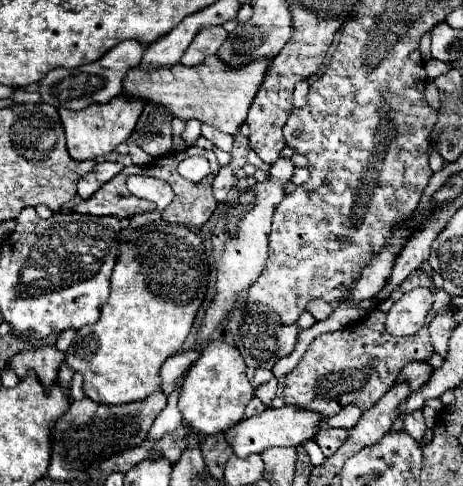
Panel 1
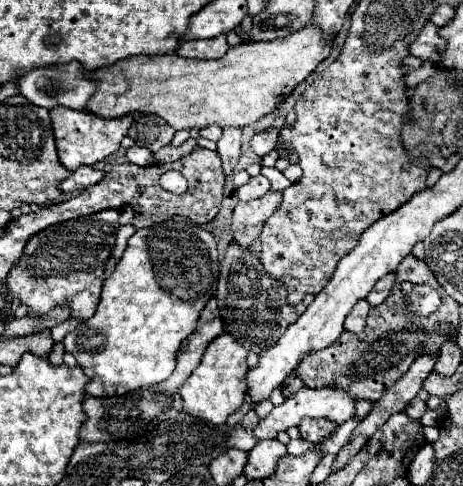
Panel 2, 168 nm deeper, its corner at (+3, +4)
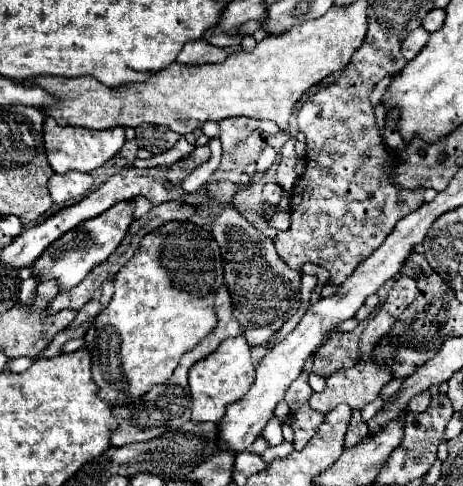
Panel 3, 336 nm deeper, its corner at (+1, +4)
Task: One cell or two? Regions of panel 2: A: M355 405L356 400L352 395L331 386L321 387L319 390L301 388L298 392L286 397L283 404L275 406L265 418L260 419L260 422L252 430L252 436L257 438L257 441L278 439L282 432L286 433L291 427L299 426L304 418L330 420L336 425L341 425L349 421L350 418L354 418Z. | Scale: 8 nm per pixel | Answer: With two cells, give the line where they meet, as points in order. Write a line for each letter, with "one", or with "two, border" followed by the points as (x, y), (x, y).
A: one

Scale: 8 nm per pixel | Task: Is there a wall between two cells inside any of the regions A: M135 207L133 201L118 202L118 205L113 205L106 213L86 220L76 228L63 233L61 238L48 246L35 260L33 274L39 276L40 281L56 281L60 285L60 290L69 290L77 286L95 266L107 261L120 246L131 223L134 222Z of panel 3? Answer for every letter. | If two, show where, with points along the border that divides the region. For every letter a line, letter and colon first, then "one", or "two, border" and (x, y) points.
A: one

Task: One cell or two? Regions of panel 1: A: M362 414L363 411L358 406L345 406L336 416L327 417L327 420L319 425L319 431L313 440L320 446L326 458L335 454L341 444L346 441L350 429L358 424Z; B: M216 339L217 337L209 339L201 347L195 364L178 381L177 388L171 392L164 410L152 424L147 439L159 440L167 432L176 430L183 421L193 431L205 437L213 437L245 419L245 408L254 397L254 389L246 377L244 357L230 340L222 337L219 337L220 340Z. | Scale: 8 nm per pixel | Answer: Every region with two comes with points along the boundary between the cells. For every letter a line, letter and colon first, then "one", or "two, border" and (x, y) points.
A: two, border (319, 430), (325, 427), (337, 426), (343, 427), (348, 431)
B: two, border (183, 379), (177, 395), (177, 408), (183, 420)

